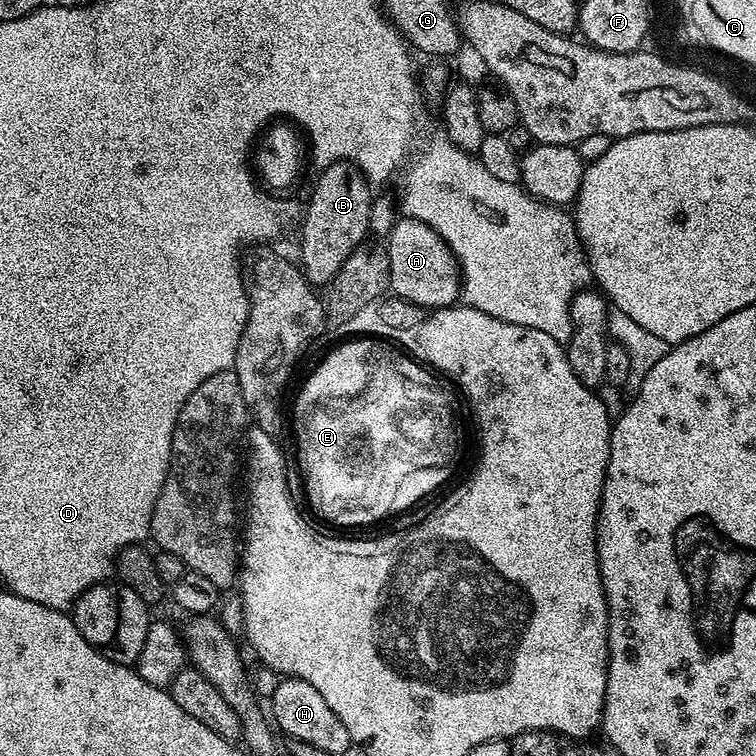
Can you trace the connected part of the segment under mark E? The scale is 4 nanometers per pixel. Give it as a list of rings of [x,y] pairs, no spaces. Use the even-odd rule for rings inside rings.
[[[348,340],[345,342],[345,344],[340,344],[337,346],[337,348],[330,349],[329,352],[321,358],[320,365],[318,365],[317,368],[305,378],[304,385],[301,386],[300,393],[298,393],[296,396],[296,405],[294,405],[292,408],[292,428],[294,431],[296,431],[296,456],[298,459],[300,459],[300,472],[302,475],[304,475],[304,492],[306,495],[308,495],[309,506],[312,507],[322,519],[329,520],[330,523],[337,524],[337,526],[340,528],[360,528],[363,526],[363,524],[376,524],[383,518],[383,516],[388,516],[391,514],[391,512],[406,511],[411,504],[416,504],[423,498],[423,496],[430,495],[431,492],[434,491],[435,488],[447,478],[447,464],[450,463],[456,456],[456,444],[454,441],[452,441],[452,404],[450,401],[448,401],[448,396],[446,393],[444,393],[443,386],[440,385],[435,378],[437,379],[437,377],[433,375],[433,373],[429,371],[429,369],[425,367],[423,363],[417,362],[417,364],[415,364],[415,362],[412,361],[406,353],[399,352],[398,349],[391,348],[390,345],[383,344],[383,342],[380,340]]]

